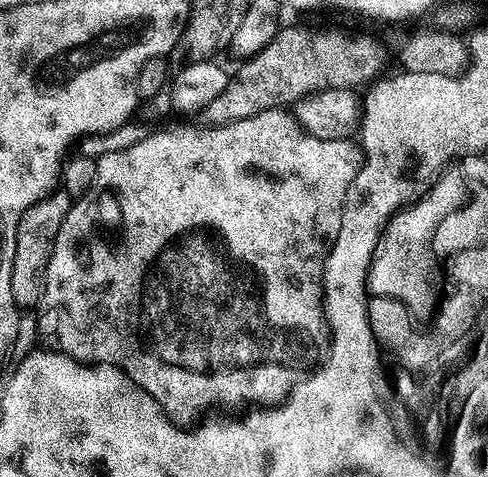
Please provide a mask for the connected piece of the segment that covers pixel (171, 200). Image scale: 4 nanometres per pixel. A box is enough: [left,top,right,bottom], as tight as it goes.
[37,108,363,423]

